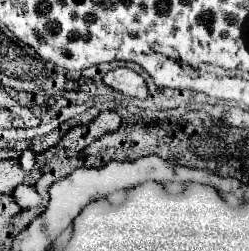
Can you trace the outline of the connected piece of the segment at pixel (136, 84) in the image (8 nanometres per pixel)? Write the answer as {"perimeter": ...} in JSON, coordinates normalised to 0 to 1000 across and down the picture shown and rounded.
{"perimeter":[[[462,271],[462,279],[430,287],[414,303],[414,327],[438,351],[454,351],[454,359],[470,359],[486,375],[510,375],[510,382],[534,382],[534,390],[558,390],[558,398],[590,390],[582,319],[550,287],[518,279],[518,271]]]}

